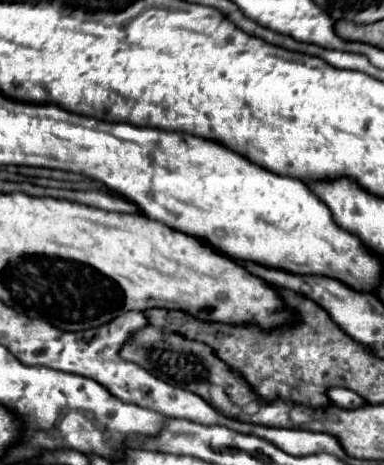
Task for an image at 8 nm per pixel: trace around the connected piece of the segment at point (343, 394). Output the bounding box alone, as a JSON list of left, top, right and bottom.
[327,387,365,409]

